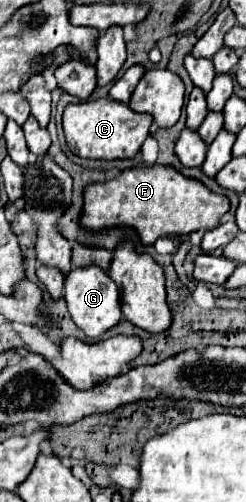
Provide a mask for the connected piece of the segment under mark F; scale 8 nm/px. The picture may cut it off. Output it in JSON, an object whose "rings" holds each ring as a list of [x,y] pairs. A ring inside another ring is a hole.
{"rings":[[[147,165],[147,167],[133,167],[125,169],[119,177],[103,183],[91,183],[85,187],[85,207],[83,207],[83,217],[81,225],[91,231],[99,231],[105,227],[115,227],[115,225],[129,225],[139,231],[141,243],[151,245],[159,237],[185,237],[193,231],[209,231],[215,229],[221,223],[221,217],[229,211],[229,199],[225,195],[213,193],[207,185],[193,177],[185,177],[179,173],[173,165]]]}

